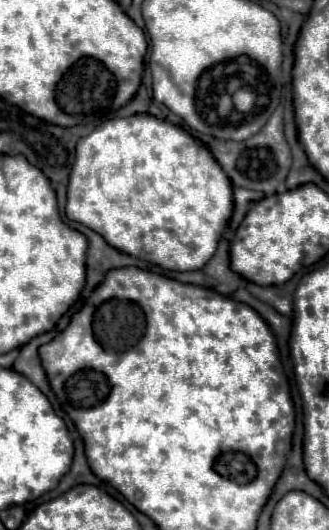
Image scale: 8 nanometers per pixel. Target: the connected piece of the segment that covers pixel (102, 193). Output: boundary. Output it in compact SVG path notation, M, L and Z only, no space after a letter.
M130 115L98 125L76 145L76 161L68 183L66 215L96 233L114 249L148 259L170 271L202 269L216 253L218 239L232 215L232 183L208 147L188 131L152 115Z

